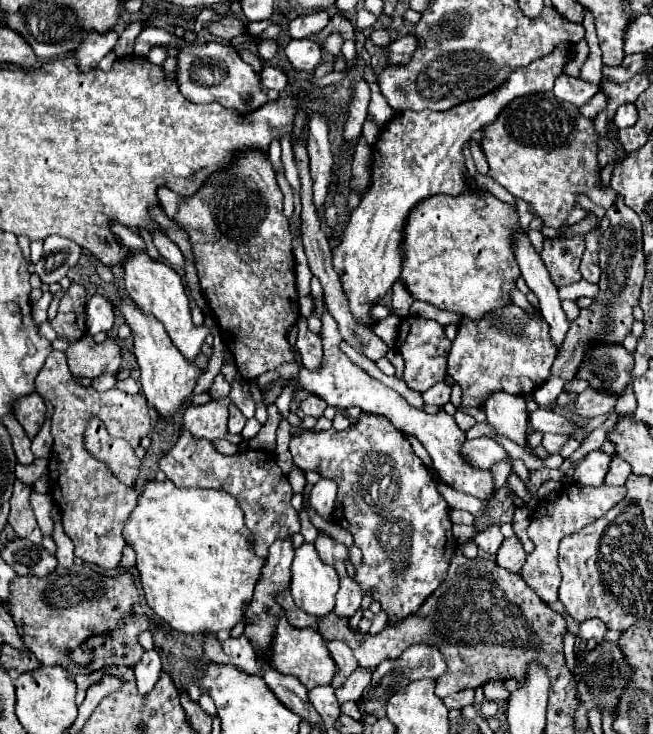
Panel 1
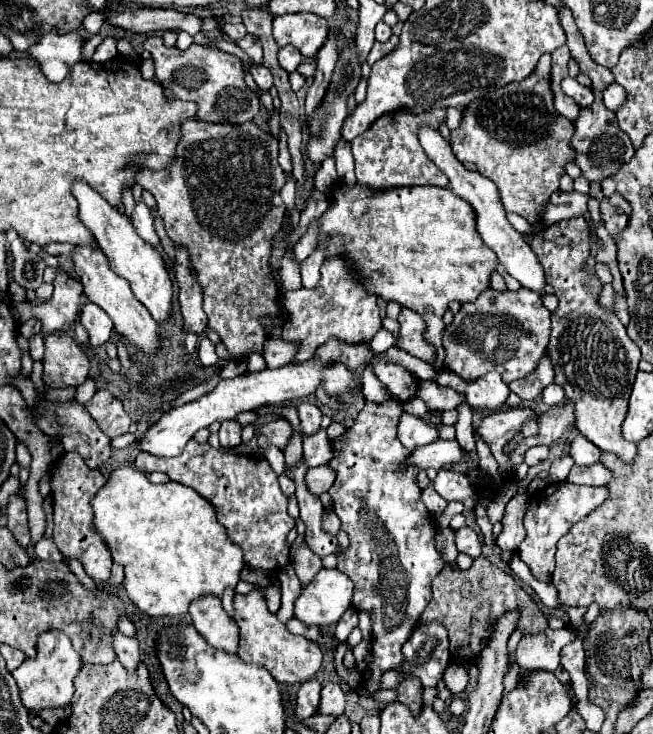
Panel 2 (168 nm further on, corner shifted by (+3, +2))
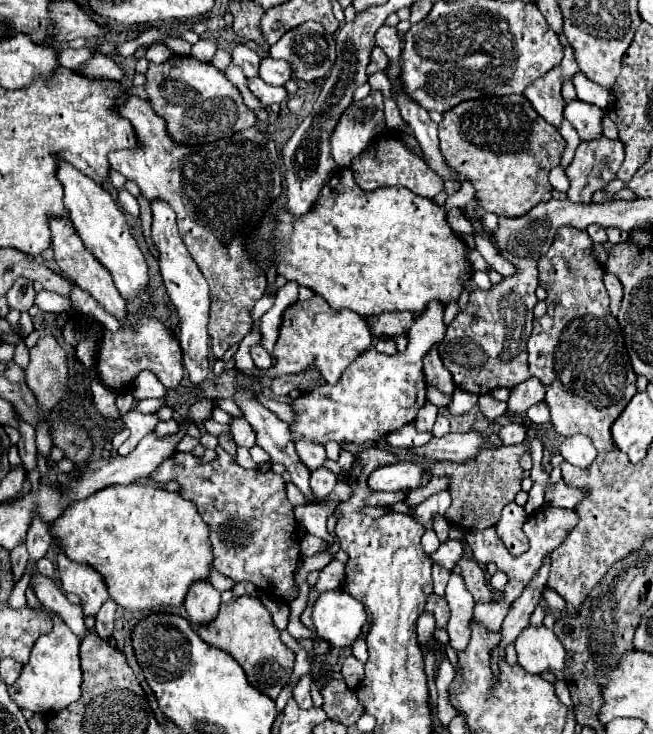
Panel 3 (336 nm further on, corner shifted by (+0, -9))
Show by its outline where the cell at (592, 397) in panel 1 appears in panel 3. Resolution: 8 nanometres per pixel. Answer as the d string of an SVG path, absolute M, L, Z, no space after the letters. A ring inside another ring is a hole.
M527 444L485 448L485 452L477 452L477 456L473 460L467 460L465 464L435 462L431 466L431 474L449 478L447 490L451 494L451 506L449 512L445 512L447 522L469 532L495 526L503 506L513 502L515 494L521 490L523 470L519 466L519 458L523 456L523 452L529 452Z

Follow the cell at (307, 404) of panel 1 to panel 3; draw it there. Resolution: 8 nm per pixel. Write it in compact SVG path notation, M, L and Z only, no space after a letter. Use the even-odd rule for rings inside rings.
M299 440L295 444L295 450L297 450L297 456L299 460L309 468L309 470L317 470L323 466L323 462L327 460L325 456L325 448L321 444L315 444L315 442L307 442L307 440Z

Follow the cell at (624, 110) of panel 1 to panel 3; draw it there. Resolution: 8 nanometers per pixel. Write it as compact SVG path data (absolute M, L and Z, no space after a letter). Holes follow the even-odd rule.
M577 72L573 78L571 78L573 86L575 86L575 92L577 92L577 100L583 100L587 104L595 104L597 108L605 110L609 104L611 104L611 94L609 90L605 92L605 88L593 84L585 74Z

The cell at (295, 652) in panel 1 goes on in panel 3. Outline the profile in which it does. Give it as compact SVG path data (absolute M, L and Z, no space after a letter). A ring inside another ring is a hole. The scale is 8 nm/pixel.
M255 596L233 598L227 604L221 604L219 614L209 624L193 624L193 630L211 646L217 646L229 652L239 666L245 670L245 676L253 688L267 694L271 700L277 700L281 688L287 684L295 654L281 642L279 630L275 628L269 610Z

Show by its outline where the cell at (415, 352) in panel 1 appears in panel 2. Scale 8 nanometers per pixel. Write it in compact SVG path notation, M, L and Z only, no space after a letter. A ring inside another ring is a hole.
M402 309L400 317L400 337L398 337L398 347L402 347L404 351L408 351L410 355L426 361L428 365L434 365L434 357L436 357L436 347L430 345L430 341L426 341L424 333L426 333L426 323L422 321L422 317L418 317L418 313L414 313L412 309Z

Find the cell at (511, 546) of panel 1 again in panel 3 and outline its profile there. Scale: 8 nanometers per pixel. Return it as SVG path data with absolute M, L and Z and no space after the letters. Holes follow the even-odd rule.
M515 502L507 504L501 512L501 520L495 524L497 528L497 534L501 536L501 540L505 542L505 546L509 548L511 554L523 554L529 544L527 544L527 538L523 534L523 524L527 520L527 514L521 506L517 506Z

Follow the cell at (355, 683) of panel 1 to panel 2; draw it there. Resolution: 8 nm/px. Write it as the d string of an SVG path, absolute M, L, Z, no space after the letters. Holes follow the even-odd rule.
M328 683L326 689L322 689L322 701L318 713L324 715L342 715L346 707L346 693L342 691L340 683Z

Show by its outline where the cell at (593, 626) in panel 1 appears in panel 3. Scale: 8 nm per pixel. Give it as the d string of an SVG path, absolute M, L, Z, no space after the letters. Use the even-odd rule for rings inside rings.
M527 626L515 640L519 666L529 674L545 670L563 670L565 648L559 644L553 630L545 626Z

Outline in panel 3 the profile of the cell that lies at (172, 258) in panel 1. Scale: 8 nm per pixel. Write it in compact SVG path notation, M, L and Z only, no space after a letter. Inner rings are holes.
M125 188L119 190L119 194L117 194L117 202L119 202L119 206L121 206L127 214L131 214L133 218L139 218L139 204L137 204L137 198L131 196Z

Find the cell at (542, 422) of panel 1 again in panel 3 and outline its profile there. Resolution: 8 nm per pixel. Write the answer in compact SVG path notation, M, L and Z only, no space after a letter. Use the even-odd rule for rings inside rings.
M479 432L465 434L445 434L443 438L431 438L429 444L411 448L411 454L429 460L453 460L463 462L475 458L475 454L485 446L485 436Z

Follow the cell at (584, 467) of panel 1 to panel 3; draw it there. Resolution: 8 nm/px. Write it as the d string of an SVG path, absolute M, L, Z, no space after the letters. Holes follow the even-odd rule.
M587 436L565 438L563 444L559 446L559 452L569 464L577 468L587 468L597 456L597 450L593 448L593 442Z

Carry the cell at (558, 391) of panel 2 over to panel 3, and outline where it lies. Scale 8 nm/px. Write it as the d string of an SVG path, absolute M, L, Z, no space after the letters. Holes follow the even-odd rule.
M539 402L537 406L531 406L525 414L533 424L547 424L549 422L549 408L547 408L545 402Z

